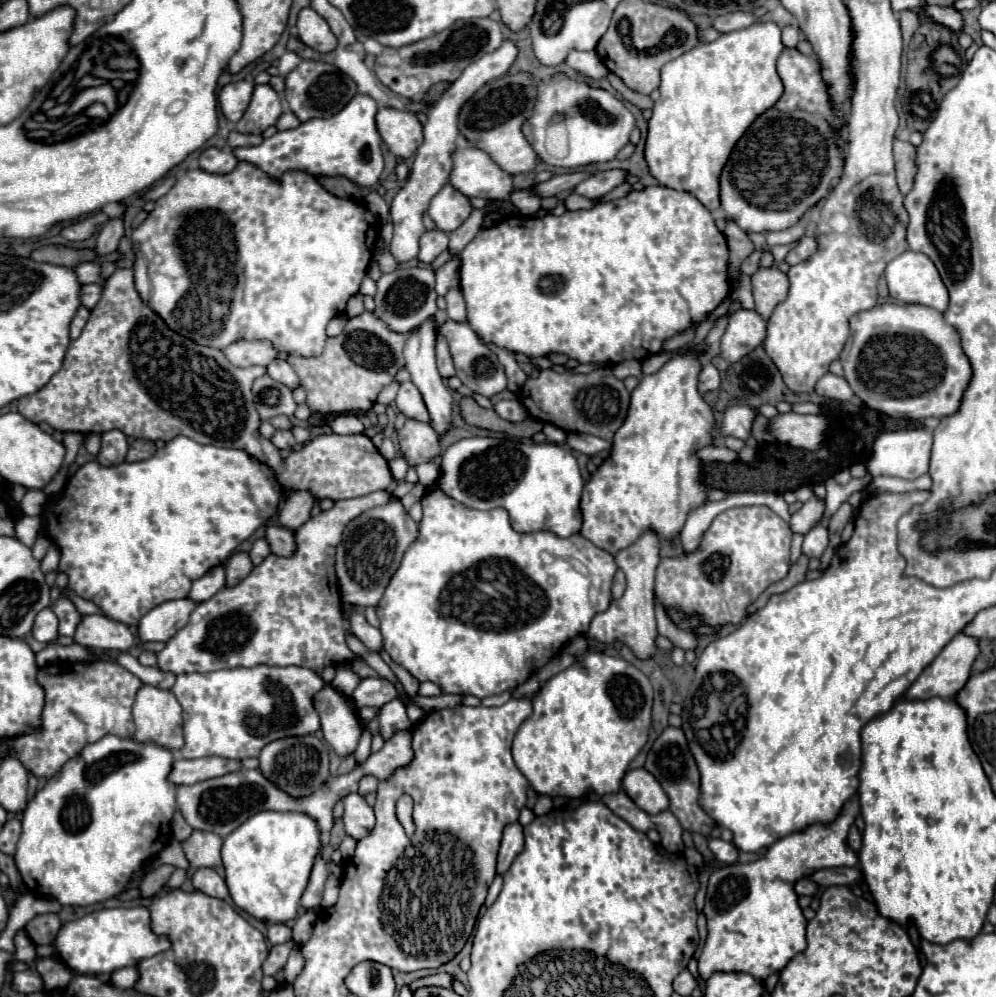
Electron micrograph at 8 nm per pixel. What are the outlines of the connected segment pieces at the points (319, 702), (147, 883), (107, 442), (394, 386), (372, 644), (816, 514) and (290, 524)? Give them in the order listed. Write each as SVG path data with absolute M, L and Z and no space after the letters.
M324 685L314 697L314 707L318 711L326 743L342 757L352 753L358 745L362 727L348 701L336 689Z
M160 865L160 867L152 869L150 873L146 873L146 875L142 877L142 881L138 883L138 885L140 885L140 897L142 897L142 899L156 897L156 895L162 891L162 887L166 885L166 881L170 879L170 875L172 875L174 869L176 869L176 867L172 867L172 865Z
M116 429L108 431L108 433L102 433L102 449L96 457L98 463L120 465L120 463L124 463L126 453L128 453L128 439L126 439L124 433L120 433Z
M393 381L387 386L387 391L382 391L379 393L377 403L389 405L395 400L399 387L400 384L396 381Z
M360 609L352 613L352 617L350 617L350 629L352 629L352 633L354 633L370 651L374 651L374 653L380 653L380 651L382 651L382 633L380 633L380 629L372 627L372 625L364 619L364 615L362 615Z
M816 495L806 501L802 505L800 511L796 511L790 519L790 527L794 533L800 533L800 535L806 535L816 523L822 521L822 515L824 515L824 507L826 507L826 501L824 499L818 499Z
M296 491L286 499L286 503L278 515L278 521L282 527L296 531L300 525L304 525L304 521L308 521L312 507L314 507L314 497L310 493Z

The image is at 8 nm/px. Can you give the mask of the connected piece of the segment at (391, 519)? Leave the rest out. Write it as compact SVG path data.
M392 499L382 507L368 509L352 519L344 529L336 551L336 575L342 601L356 607L376 607L384 595L384 589L388 587L388 581L392 579L392 573L396 573L400 567L408 545L416 541L416 529L418 525L412 521L398 499Z

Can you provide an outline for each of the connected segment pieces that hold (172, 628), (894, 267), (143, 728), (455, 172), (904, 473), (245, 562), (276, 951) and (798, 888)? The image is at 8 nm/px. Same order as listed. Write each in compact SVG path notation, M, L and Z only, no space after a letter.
M190 597L164 601L150 609L138 625L142 641L168 641L176 631L180 631L192 613L196 603Z
M906 251L902 255L898 255L896 259L892 259L884 271L890 295L898 301L898 303L920 303L920 305L928 305L934 307L938 311L944 311L948 307L948 289L944 287L938 269L934 267L934 263L930 261L930 257L926 257L924 253L914 253L914 251Z
M142 685L132 707L136 723L136 741L152 741L172 749L174 753L184 747L182 733L182 707L170 691Z
M476 147L456 149L452 161L454 165L450 173L450 183L466 197L482 197L482 199L498 201L498 199L506 199L514 189L514 177L510 173L504 173L500 165L496 165L496 161L492 161L492 157L488 157L488 153L484 153L482 149Z
M912 429L912 431L888 431L882 433L874 441L872 457L868 461L868 469L872 477L878 475L892 475L900 479L918 479L928 473L930 465L930 451L932 451L932 433L928 429Z
M234 553L226 563L226 587L238 585L252 571L252 567L254 565L248 553Z
M294 941L282 943L282 945L274 945L274 947L270 949L268 959L266 959L264 965L262 965L264 975L276 975L280 969L284 969L284 965L286 965L286 961L288 961L288 955L290 955L292 947L294 947Z
M804 877L804 879L800 879L800 881L794 883L794 891L798 895L814 895L818 891L818 885L814 881L810 881L810 879Z

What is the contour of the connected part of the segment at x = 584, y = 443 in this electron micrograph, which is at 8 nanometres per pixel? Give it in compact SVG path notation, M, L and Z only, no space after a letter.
M568 433L566 437L566 445L574 451L580 451L584 455L596 455L600 451L610 449L610 443L600 439L600 437L592 437L586 433Z

